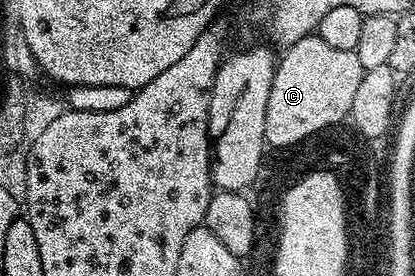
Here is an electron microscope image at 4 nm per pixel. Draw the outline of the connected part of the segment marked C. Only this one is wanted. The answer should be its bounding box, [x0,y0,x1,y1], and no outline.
[265,33,363,148]

